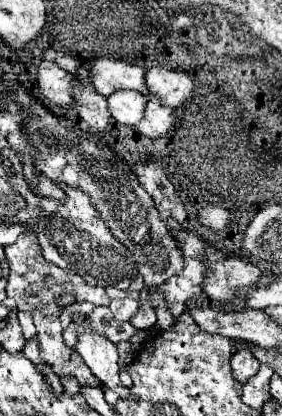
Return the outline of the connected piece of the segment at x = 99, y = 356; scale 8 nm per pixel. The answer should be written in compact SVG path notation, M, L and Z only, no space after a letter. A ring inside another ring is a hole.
M75 313L71 321L77 325L77 345L75 351L81 355L83 363L91 369L91 373L105 383L107 389L115 391L121 399L131 397L131 389L123 387L119 381L119 355L115 343L111 343L105 335L85 323L85 315Z

